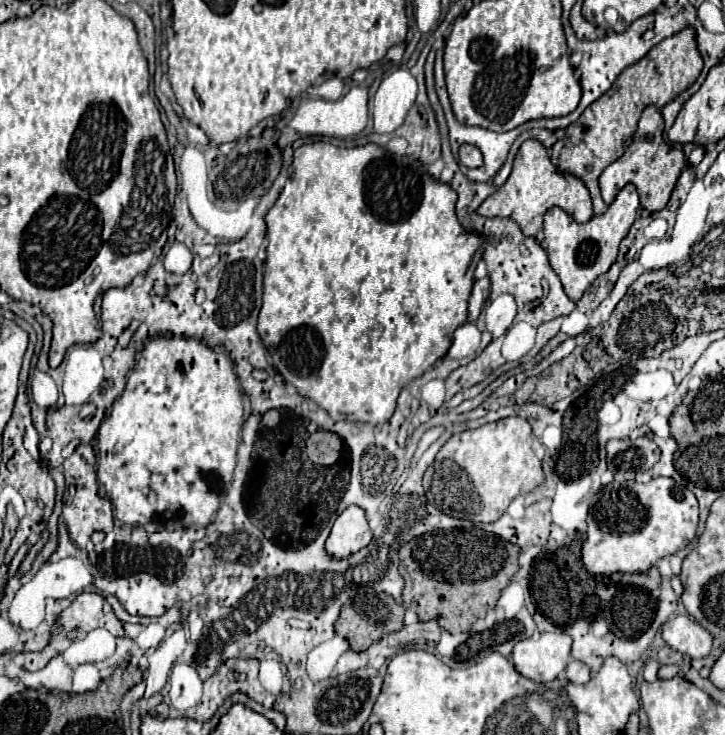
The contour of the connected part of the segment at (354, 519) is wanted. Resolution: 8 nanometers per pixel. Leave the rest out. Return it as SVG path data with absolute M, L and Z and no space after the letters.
M349 506L345 512L335 520L333 530L325 542L325 548L335 558L345 558L353 552L359 552L365 548L373 538L373 532L369 528L365 510L359 506Z

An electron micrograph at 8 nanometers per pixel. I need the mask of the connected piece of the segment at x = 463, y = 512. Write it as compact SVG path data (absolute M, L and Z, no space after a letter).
M521 416L503 418L475 430L453 434L429 468L433 470L433 480L427 490L427 500L453 518L495 522L515 496L535 490L545 480L541 460L535 456L531 444L531 426Z

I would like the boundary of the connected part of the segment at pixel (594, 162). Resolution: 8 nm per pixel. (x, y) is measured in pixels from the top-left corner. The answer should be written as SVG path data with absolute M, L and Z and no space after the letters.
M687 26L679 30L677 34L661 40L657 46L653 46L647 56L643 56L639 62L627 66L617 80L613 82L611 90L605 92L597 102L585 108L585 112L579 116L575 124L571 124L565 130L565 136L557 140L557 144L551 148L551 160L561 172L575 174L585 182L585 186L591 192L593 198L593 212L603 214L609 206L603 202L599 192L599 176L601 172L623 156L623 152L633 142L633 134L637 130L637 120L645 106L653 104L659 110L671 102L679 92L689 88L697 76L703 70L703 58L697 50L695 42L695 28Z

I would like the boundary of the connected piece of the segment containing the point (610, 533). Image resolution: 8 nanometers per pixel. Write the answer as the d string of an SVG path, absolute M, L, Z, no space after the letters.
M659 476L647 484L607 484L591 498L583 564L591 574L645 572L657 560L675 554L695 538L697 518L695 494L673 478Z

